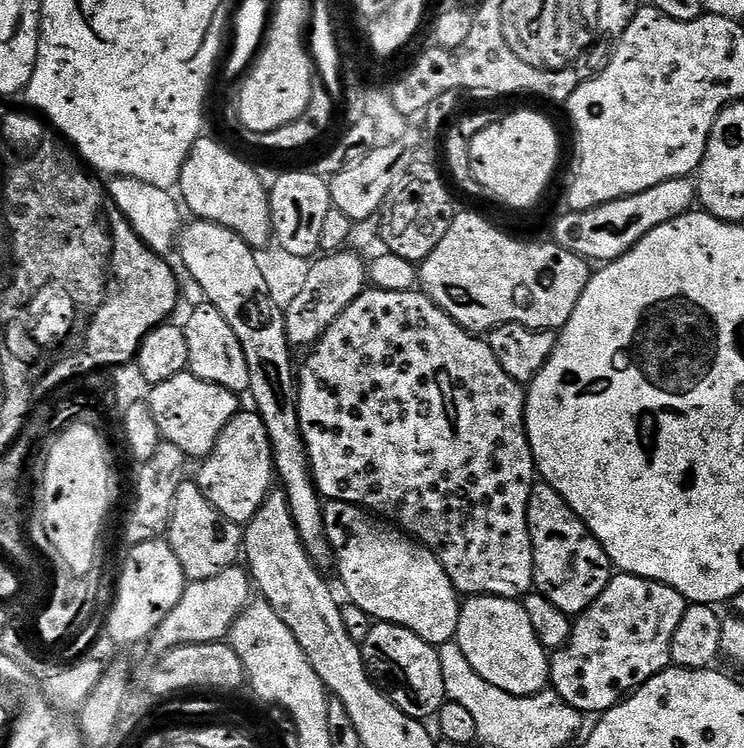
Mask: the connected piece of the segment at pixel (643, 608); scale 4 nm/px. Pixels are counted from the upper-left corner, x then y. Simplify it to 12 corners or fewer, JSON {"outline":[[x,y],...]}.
{"outline":[[613,575],[551,653],[551,691],[609,712],[672,664],[689,601]]}

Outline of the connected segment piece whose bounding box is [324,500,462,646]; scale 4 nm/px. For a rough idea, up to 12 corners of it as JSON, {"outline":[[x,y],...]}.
{"outline":[[357,504],[324,521],[347,599],[427,644],[455,641],[442,562]]}

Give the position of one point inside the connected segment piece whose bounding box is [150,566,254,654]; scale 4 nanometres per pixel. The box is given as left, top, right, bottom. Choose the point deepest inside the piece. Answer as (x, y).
(208, 608)

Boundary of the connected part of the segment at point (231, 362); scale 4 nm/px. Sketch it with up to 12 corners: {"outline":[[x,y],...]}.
{"outline":[[200,302],[182,324],[192,375],[247,393],[246,354]]}

